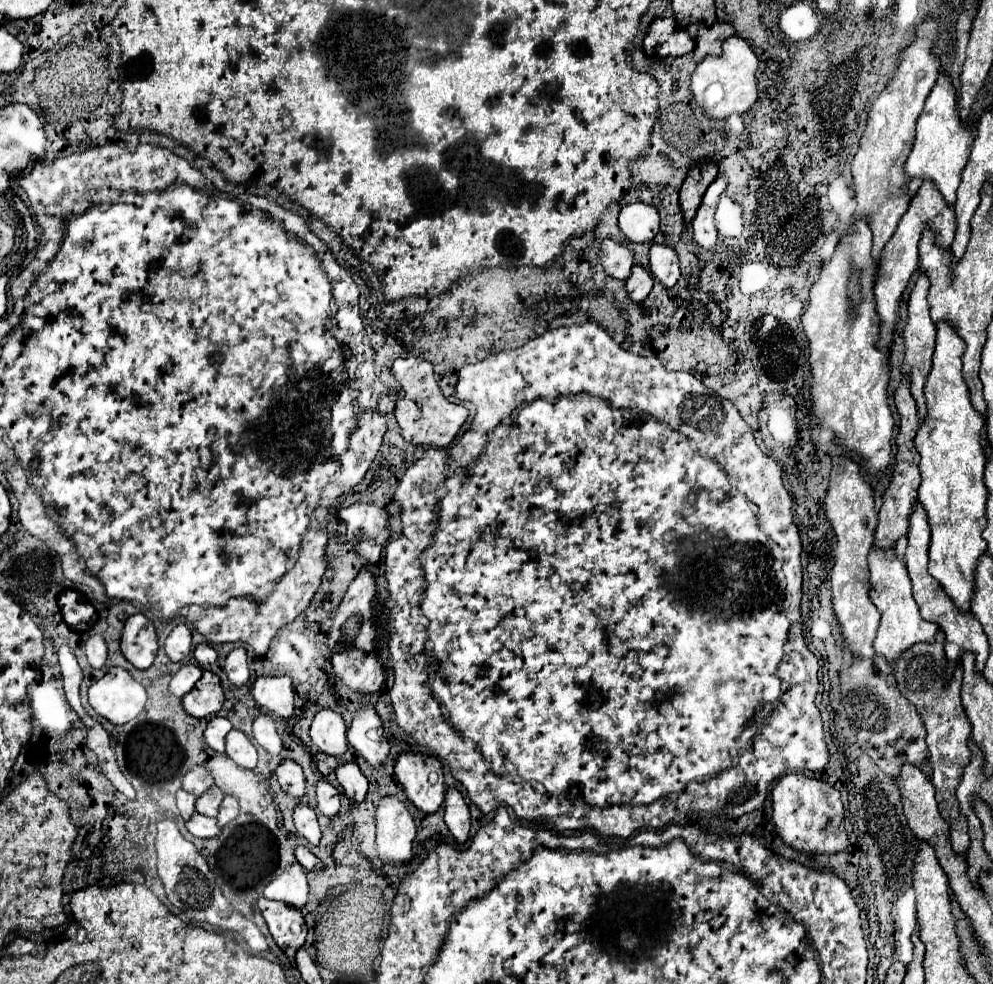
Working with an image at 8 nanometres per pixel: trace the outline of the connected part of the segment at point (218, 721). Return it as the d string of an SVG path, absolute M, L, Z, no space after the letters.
M212 716L212 718L208 720L206 732L204 732L208 746L210 746L212 750L216 750L216 752L224 752L224 738L226 738L226 734L228 734L230 730L232 730L232 724L230 724L226 718L222 718L222 716Z

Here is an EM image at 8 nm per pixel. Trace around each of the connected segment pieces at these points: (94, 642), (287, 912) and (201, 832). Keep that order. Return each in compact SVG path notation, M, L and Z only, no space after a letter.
M94 634L86 640L86 656L92 668L102 668L106 662L106 642L102 634Z
M264 896L258 898L258 908L262 910L262 916L264 916L276 944L284 950L288 960L294 964L294 954L304 944L306 934L308 934L302 912L294 906L286 906L284 902L268 900Z
M194 812L192 818L186 822L186 830L198 838L214 838L220 832L216 818L208 818L198 812Z

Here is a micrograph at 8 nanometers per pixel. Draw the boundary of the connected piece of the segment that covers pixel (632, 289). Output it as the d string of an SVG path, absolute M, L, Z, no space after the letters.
M634 264L634 266L632 266L632 274L630 274L630 278L626 280L626 290L628 290L630 298L632 298L634 302L642 302L642 300L650 294L652 286L654 286L652 274L650 274L644 266Z

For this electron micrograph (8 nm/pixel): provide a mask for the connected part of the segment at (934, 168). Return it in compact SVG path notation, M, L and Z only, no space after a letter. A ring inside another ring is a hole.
M940 74L936 86L932 88L924 112L918 118L918 126L916 126L916 140L914 140L914 148L904 164L904 170L908 174L908 190L910 196L916 194L916 190L922 186L924 178L930 178L940 194L944 196L944 200L954 206L956 202L956 188L962 182L962 170L970 158L970 150L972 150L972 142L974 142L976 130L972 128L972 124L962 122L958 108L956 108L956 92L952 86L950 76Z

